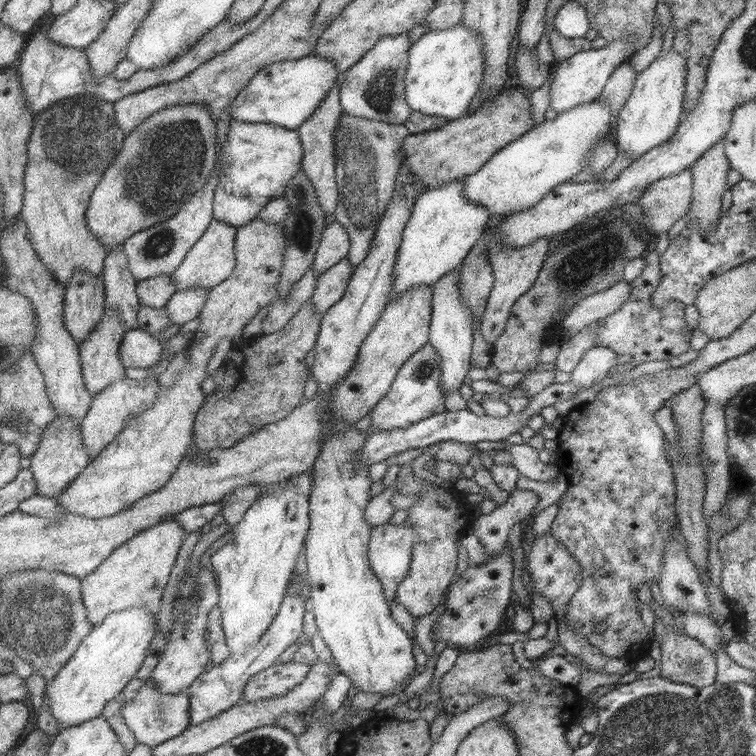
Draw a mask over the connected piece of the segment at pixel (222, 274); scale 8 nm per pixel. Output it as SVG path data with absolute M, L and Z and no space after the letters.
M212 218L205 232L188 250L179 267L170 275L171 282L173 282L176 290L187 290L187 288L205 288L205 290L209 290L222 280L225 280L233 271L235 265L235 232L236 227Z

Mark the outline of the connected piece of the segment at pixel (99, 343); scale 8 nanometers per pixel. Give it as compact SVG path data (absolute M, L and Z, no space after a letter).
M105 304L105 312L101 316L101 320L95 324L95 328L85 336L85 340L81 340L78 344L79 356L82 361L83 384L89 397L93 399L99 394L103 388L109 386L111 382L117 382L121 378L125 378L125 367L119 361L119 345L123 333L125 332L125 324L121 322L121 318L117 316L117 312Z

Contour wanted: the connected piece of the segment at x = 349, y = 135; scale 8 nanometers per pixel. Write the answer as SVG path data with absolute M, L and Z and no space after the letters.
M344 111L334 131L334 172L339 197L333 218L345 228L349 236L346 260L353 268L368 256L373 232L394 196L395 176L400 168L398 149L409 134L409 130L401 124L361 119L345 115Z

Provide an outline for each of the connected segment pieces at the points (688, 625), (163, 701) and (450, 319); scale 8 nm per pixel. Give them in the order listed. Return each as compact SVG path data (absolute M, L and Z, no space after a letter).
M683 613L683 632L686 636L697 640L701 646L707 648L712 654L718 650L720 627L708 616Z
M146 679L143 686L129 701L122 701L121 716L135 737L136 744L143 744L148 748L156 748L159 744L178 736L189 726L189 697L179 691L175 694L161 693L157 686L152 686Z
M459 268L441 276L432 286L432 307L429 321L428 342L435 354L439 356L441 370L441 388L444 396L451 395L453 390L459 390L463 378L467 376L470 367L472 349L472 318L469 308L463 304L459 296Z

